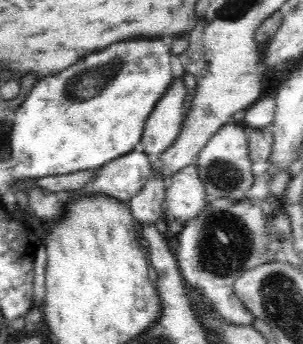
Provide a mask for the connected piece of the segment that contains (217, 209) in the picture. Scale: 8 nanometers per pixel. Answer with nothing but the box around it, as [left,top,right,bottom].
[175,198,283,325]

